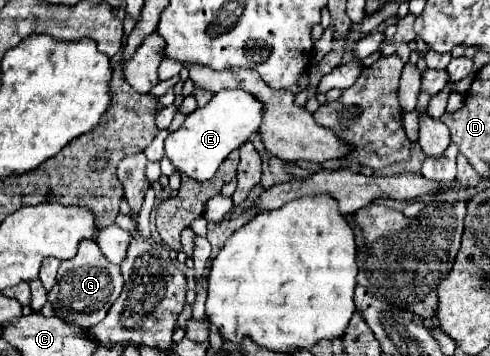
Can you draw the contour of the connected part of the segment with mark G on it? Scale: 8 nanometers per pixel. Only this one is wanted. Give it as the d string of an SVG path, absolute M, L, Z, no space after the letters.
M83 240L75 258L61 262L57 284L49 290L47 300L55 308L55 316L61 316L67 324L79 326L81 330L93 328L99 324L123 288L123 276L117 264L111 264L101 254L99 246L91 240Z

